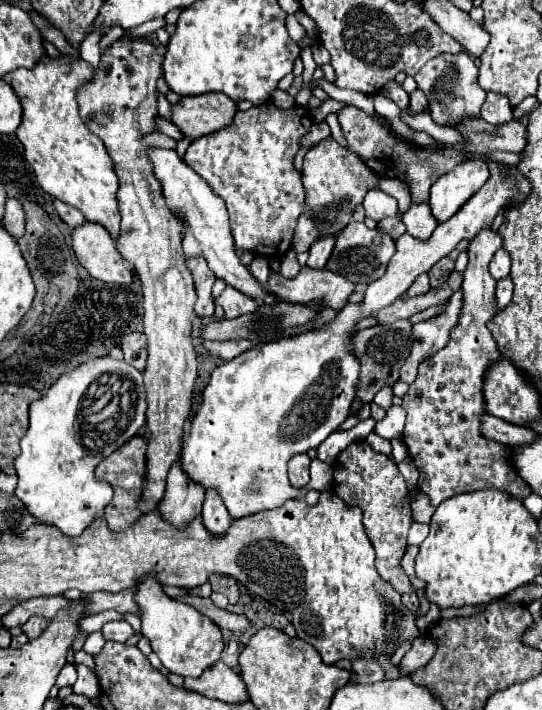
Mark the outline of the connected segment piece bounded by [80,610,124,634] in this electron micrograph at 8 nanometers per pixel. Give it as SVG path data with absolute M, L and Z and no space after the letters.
M104 610L104 612L98 612L98 614L90 614L88 618L82 620L80 626L82 626L82 632L92 634L92 632L100 630L110 620L124 620L124 614L120 614L116 610Z

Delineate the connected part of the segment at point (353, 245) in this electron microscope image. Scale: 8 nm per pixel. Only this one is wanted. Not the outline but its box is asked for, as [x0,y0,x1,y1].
[326,222,396,284]

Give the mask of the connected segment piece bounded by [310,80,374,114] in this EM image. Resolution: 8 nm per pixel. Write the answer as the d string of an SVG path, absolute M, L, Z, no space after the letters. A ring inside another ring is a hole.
M318 80L318 82L310 82L310 86L320 86L328 92L330 98L334 100L340 100L340 102L346 102L350 106L356 106L356 108L362 108L364 112L370 112L374 114L374 104L372 104L372 96L368 94L362 94L362 92L356 92L356 90L342 90L338 88L336 84L330 84L326 80Z

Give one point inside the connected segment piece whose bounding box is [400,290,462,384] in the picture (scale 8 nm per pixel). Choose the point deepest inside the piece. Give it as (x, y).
(430, 336)

